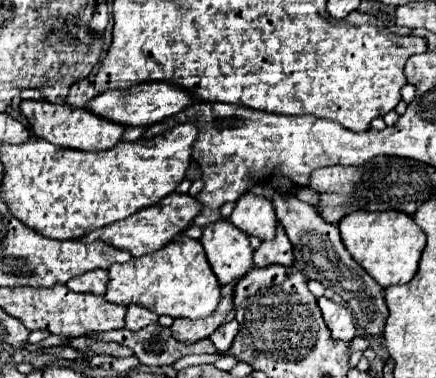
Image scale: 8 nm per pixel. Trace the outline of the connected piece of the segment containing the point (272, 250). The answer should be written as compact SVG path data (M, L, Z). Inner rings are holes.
M278 224L276 238L270 242L262 242L258 250L254 250L254 266L270 266L270 264L282 264L290 266L294 262L292 244L284 232L284 226Z

